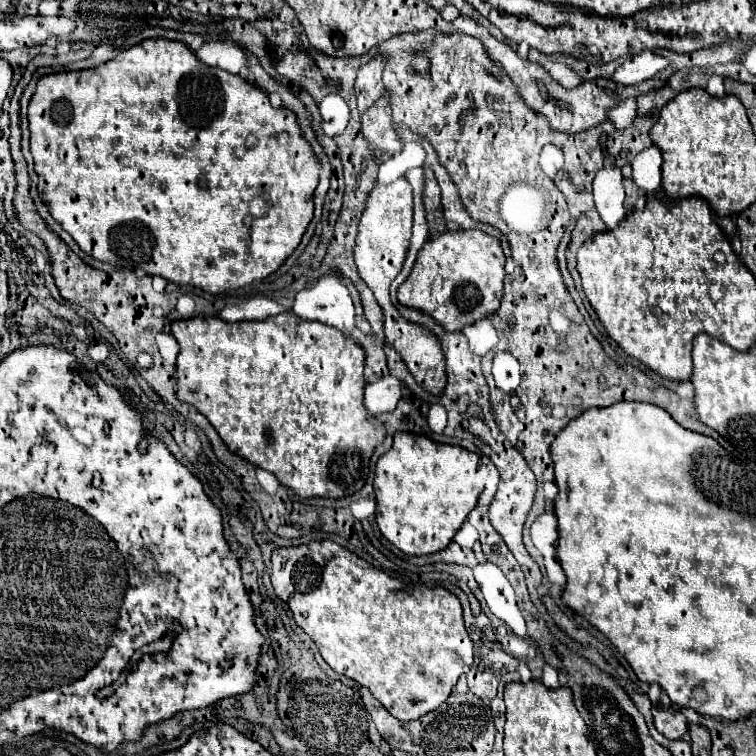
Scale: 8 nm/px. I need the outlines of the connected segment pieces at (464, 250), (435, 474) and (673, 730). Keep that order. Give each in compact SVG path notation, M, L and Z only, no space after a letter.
M479 229L445 231L423 245L411 275L397 289L397 299L405 307L431 315L445 331L463 331L463 327L473 325L499 309L503 279L505 255L497 237Z
M397 431L393 437L393 447L377 461L377 473L373 481L377 495L375 523L381 535L407 555L429 555L445 549L475 507L477 497L485 487L485 475L485 465L477 453L455 445L435 443L425 435Z
M671 705L667 711L661 707L653 707L653 721L655 721L657 731L671 741L683 739L689 733L687 719L683 717L683 713L677 705Z

